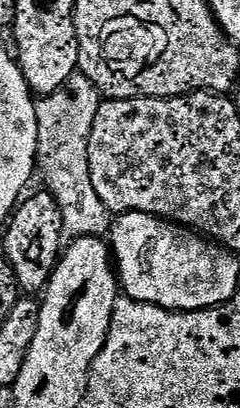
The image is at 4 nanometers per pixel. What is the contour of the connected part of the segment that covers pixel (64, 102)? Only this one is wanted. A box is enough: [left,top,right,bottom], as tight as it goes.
[36,86,112,242]

